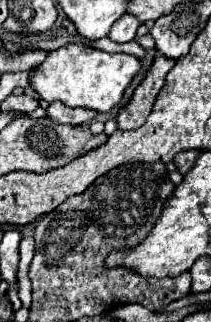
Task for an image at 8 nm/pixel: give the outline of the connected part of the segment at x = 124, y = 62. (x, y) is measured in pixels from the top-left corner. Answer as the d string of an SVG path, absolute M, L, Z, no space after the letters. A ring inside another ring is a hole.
M69 43L51 51L41 65L29 75L31 89L39 99L53 103L61 101L67 107L85 107L93 111L111 111L123 97L125 87L141 69L141 61L135 55L105 53L83 43Z

